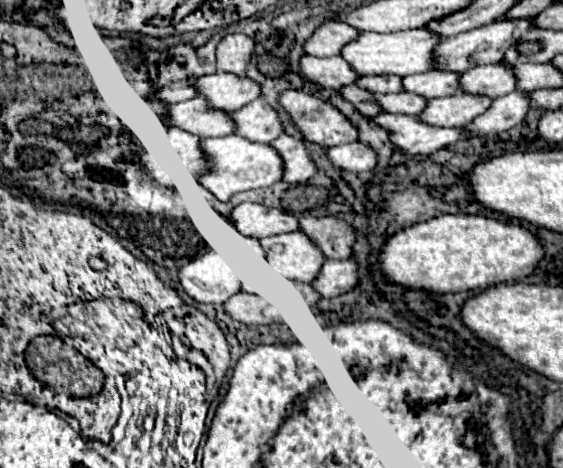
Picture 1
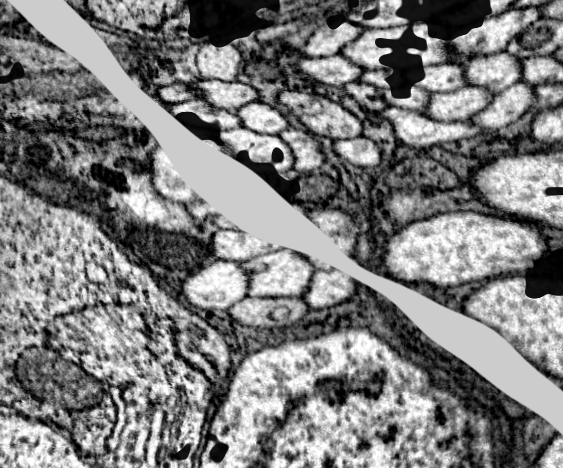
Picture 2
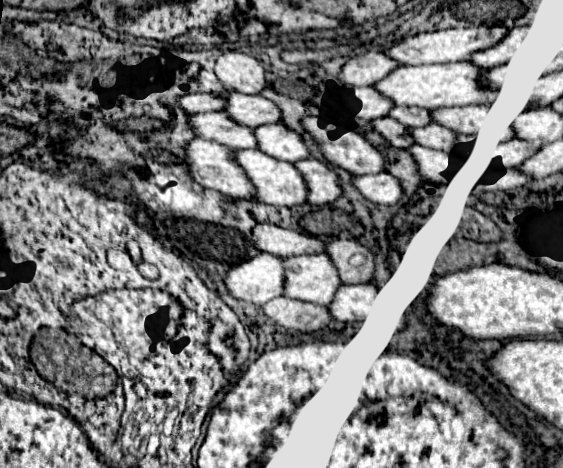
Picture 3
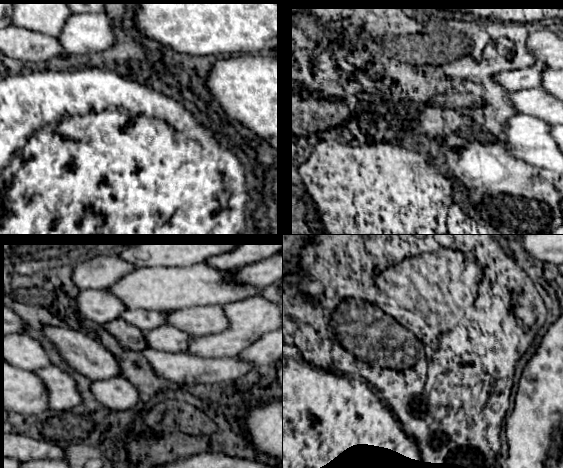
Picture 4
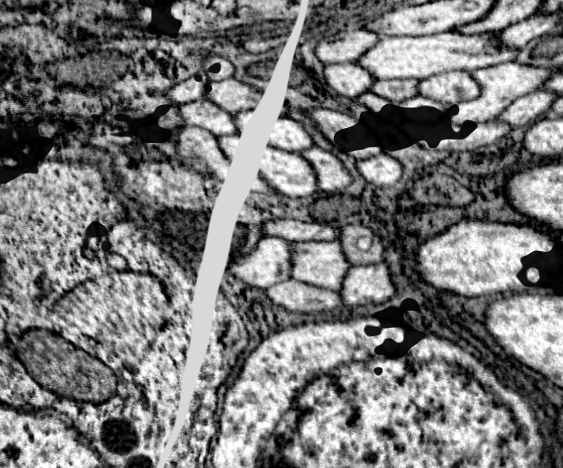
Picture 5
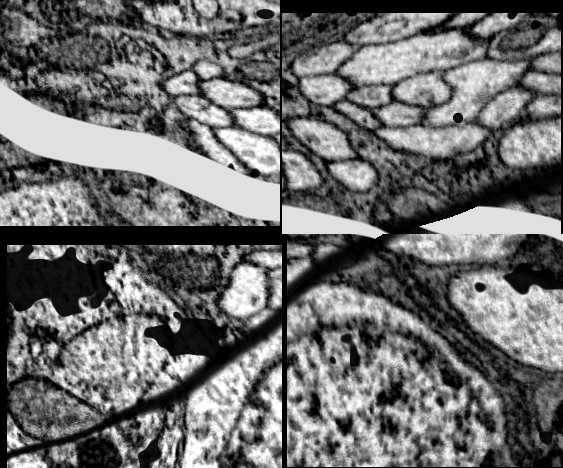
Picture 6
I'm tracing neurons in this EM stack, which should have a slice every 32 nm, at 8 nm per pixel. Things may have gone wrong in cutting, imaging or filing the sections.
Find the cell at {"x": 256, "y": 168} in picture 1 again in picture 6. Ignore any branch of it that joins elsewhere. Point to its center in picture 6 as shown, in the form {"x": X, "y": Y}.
{"x": 261, "y": 153}

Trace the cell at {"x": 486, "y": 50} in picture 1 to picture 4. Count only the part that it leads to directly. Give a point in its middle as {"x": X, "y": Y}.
{"x": 262, "y": 275}

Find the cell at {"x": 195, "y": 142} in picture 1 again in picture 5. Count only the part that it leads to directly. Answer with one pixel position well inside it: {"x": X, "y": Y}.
{"x": 201, "y": 150}

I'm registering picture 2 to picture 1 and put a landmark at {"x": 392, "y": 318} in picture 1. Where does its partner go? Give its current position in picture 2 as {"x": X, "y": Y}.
{"x": 377, "y": 332}

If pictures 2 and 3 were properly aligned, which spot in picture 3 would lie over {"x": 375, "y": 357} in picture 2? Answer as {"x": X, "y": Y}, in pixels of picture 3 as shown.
{"x": 414, "y": 383}

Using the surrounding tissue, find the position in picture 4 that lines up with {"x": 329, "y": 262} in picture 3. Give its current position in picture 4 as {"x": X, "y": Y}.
{"x": 62, "y": 467}

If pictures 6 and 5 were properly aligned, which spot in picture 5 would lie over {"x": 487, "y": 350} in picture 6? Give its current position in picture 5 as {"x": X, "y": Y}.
{"x": 529, "y": 371}

